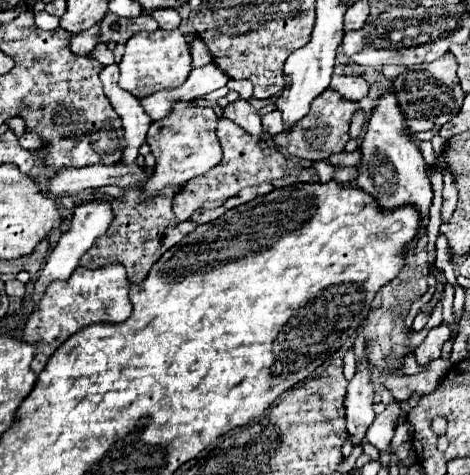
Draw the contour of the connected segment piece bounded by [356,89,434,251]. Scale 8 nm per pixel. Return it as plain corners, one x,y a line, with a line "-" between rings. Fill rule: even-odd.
392,89
378,99
378,105
372,111
372,117
366,125
360,149
362,149
362,165
358,167
360,175
356,179
356,185
368,195
372,195
376,199
376,205
384,211
392,211
402,205
412,205
418,209
420,231
418,231
418,237
410,241
404,251
414,249
418,239
426,235
426,225
430,219
430,205
432,205
434,193
432,193
430,177
426,173
426,163
418,151
418,145
406,135
406,119
402,117
402,111
398,109
398,101

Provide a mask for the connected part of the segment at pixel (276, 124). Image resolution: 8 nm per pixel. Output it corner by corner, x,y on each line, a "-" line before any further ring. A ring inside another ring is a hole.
270,111
262,117
262,127
266,133
276,135
282,131
282,113
280,111

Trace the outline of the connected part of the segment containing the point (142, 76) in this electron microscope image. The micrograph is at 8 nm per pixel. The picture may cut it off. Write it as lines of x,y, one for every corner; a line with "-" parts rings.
178,29
138,33
126,43
126,53
120,63
120,87
142,99
162,89
180,87
188,79
190,71
190,47

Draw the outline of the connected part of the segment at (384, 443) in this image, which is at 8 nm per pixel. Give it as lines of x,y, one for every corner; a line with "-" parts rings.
390,403
390,405
386,407
386,411
380,413
380,415
374,419
370,431
366,433
366,441
372,443
374,447
378,447
380,451
392,453
392,451
390,451
390,441
392,441
394,431
396,431
396,421
398,421
398,417
400,417
400,405
398,405
398,403

